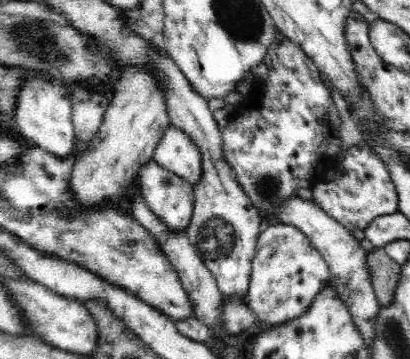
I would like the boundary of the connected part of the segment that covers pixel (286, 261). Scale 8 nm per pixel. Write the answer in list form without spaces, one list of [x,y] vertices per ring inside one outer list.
[[[281,223],[270,224],[259,232],[245,299],[257,321],[270,326],[280,324],[300,316],[319,289],[330,282],[330,277],[325,260],[298,229]]]

